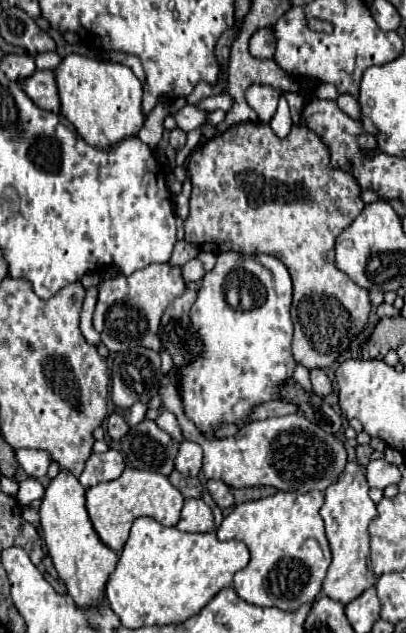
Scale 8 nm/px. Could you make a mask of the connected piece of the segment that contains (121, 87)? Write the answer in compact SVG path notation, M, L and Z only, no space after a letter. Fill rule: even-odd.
M70 54L60 62L54 74L62 114L88 144L108 148L114 142L120 142L122 138L136 136L136 132L142 128L142 82L134 76L128 66Z

